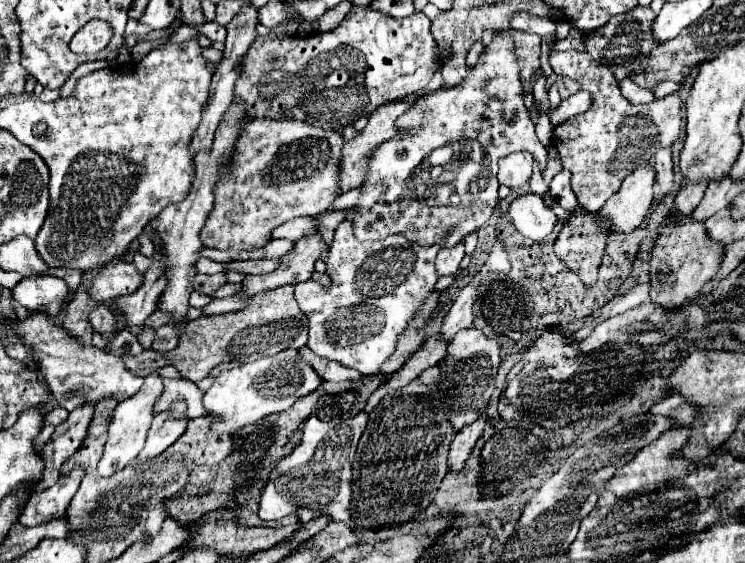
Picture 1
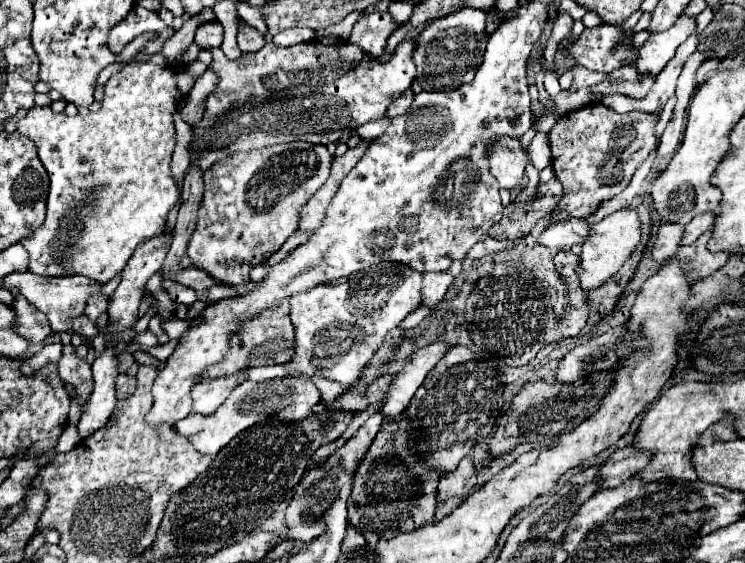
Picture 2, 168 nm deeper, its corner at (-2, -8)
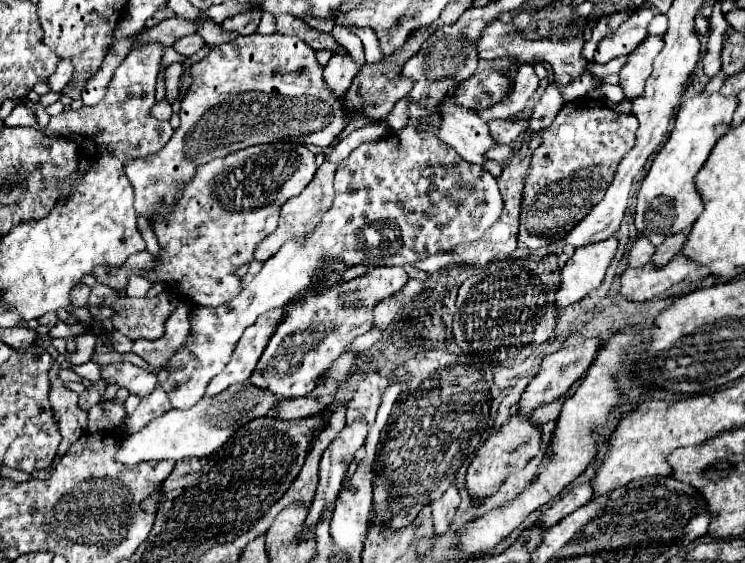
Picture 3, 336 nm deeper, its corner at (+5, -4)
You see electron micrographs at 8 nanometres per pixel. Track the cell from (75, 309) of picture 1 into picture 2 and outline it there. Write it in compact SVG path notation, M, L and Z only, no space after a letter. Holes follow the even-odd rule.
M66 344L62 350L62 358L58 360L58 374L70 390L74 386L76 398L80 400L80 406L84 406L94 384L92 370L86 358L76 356L76 348L72 344Z

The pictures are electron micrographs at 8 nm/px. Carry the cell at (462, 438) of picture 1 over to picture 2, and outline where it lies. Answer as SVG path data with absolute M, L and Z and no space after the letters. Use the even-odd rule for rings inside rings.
M466 456L454 472L448 472L440 478L438 484L438 502L450 496L468 496L476 486L476 466L470 456Z

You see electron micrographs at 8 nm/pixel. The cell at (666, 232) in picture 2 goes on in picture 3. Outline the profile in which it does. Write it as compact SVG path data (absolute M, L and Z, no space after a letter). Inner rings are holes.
M639 236L639 238L635 240L635 244L633 244L633 248L629 250L629 256L627 256L629 266L631 266L631 268L639 268L639 266L651 262L653 252L655 252L655 246L653 246L645 236Z

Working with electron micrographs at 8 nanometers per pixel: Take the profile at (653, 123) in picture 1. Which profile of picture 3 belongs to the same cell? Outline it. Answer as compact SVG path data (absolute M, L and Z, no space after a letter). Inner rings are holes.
M567 102L555 116L553 124L541 132L543 144L533 152L529 174L525 174L519 242L529 248L539 248L543 242L563 238L563 234L567 234L575 222L581 222L591 212L591 206L603 200L603 194L611 184L623 154L635 144L637 126L639 122L635 116L623 116L603 102Z

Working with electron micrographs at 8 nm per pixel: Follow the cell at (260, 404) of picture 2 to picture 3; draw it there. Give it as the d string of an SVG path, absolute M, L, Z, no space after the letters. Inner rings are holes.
M229 386L227 390L207 398L205 404L195 404L189 410L169 410L163 416L149 422L143 430L129 436L119 452L115 454L115 462L123 466L135 466L141 462L161 462L161 460L183 460L183 458L201 458L219 450L231 434L259 416L271 416L277 402L281 398L273 396L269 390L261 390L255 386Z

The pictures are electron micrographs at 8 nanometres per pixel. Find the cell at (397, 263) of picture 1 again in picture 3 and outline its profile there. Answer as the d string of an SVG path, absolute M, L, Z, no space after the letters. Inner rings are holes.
M377 266L369 268L361 278L309 292L303 304L289 308L285 320L279 324L263 356L259 358L249 384L271 390L279 398L307 396L319 384L321 374L345 352L345 346L359 334L371 330L373 306L403 288L407 280L409 276L403 268Z

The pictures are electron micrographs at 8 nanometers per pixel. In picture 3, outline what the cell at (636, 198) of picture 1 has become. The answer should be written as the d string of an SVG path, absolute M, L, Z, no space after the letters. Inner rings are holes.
M607 238L603 242L581 246L561 268L561 282L555 292L557 310L579 302L591 290L595 290L605 276L617 250L617 238Z

